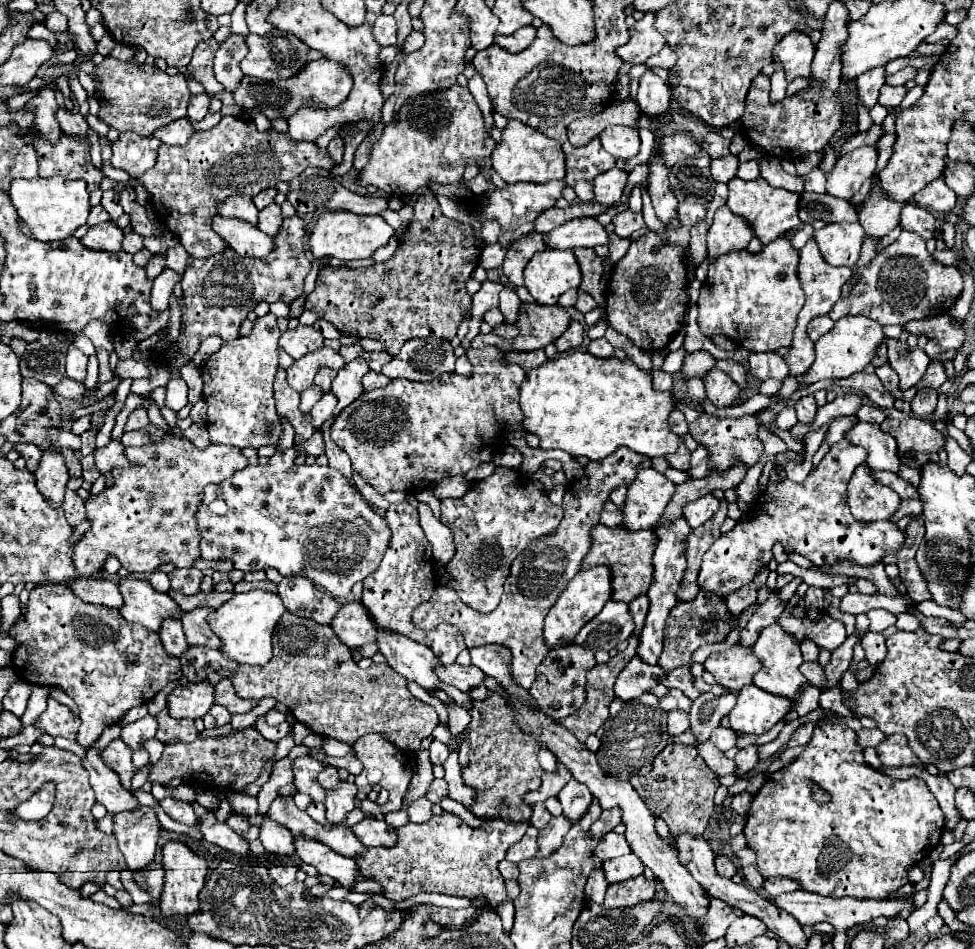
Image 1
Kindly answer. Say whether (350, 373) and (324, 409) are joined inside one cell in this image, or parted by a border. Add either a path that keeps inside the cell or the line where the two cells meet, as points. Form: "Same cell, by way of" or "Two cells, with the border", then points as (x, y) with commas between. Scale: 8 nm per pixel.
Two cells, with the border (331, 391), (332, 393), (334, 393), (335, 398), (338, 398), (338, 404), (334, 409), (333, 418)

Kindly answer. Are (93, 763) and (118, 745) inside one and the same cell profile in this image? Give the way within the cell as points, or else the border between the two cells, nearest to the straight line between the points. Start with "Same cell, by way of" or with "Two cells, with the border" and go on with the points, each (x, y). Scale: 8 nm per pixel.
Two cells, with the border (121, 738), (114, 739), (108, 746), (105, 746), (102, 757), (106, 765), (118, 774), (122, 787), (130, 790)

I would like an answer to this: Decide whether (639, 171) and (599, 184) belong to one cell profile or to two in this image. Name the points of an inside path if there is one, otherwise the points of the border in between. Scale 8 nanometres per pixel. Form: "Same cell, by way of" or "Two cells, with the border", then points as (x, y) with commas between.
Two cells, with the border (621, 202), (622, 197), (625, 193), (626, 185), (629, 181), (629, 172)

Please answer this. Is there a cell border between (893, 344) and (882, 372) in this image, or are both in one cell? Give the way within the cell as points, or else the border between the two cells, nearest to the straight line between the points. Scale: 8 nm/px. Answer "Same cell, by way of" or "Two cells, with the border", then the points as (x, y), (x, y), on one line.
Two cells, with the border (889, 364), (890, 367), (898, 374), (899, 388), (901, 390), (908, 390), (912, 387), (917, 386)

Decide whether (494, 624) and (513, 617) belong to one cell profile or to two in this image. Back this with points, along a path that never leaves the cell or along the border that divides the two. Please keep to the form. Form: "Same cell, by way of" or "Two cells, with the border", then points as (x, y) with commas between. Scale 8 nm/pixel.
Same cell, by way of (503, 619)

